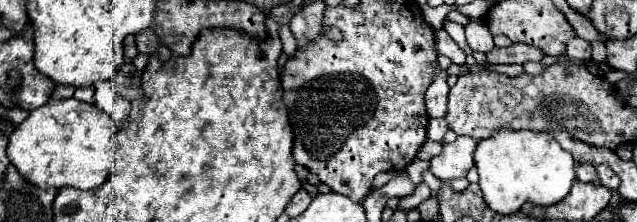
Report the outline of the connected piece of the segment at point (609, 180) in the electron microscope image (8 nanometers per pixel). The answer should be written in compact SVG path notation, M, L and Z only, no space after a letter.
M598 164L596 166L596 172L598 172L598 178L600 178L600 184L602 186L606 186L606 188L610 188L610 190L618 190L618 186L620 186L620 178L610 170L610 166L604 166L604 164Z

